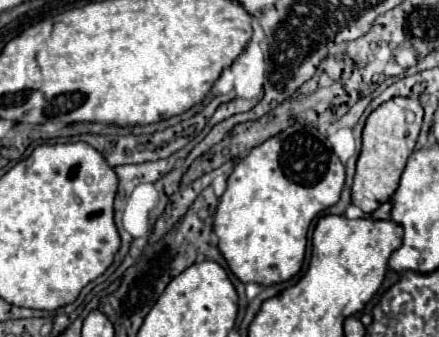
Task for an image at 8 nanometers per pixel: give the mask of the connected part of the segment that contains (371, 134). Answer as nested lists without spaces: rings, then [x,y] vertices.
[[[401,96],[389,98],[369,114],[363,126],[363,146],[357,158],[357,172],[351,186],[353,204],[359,206],[365,214],[375,212],[379,204],[387,202],[397,190],[407,158],[415,148],[421,122],[423,122],[421,104],[413,98],[401,98]]]

